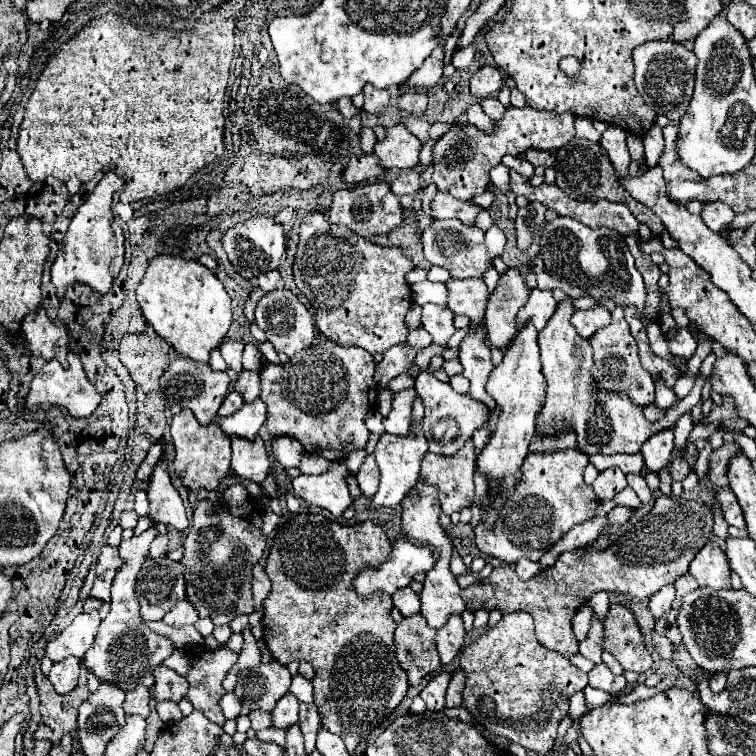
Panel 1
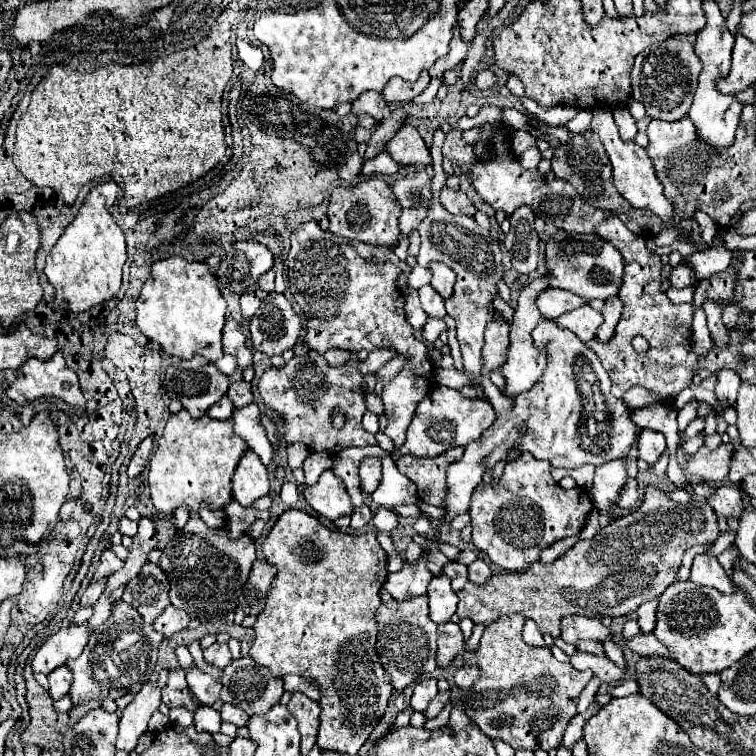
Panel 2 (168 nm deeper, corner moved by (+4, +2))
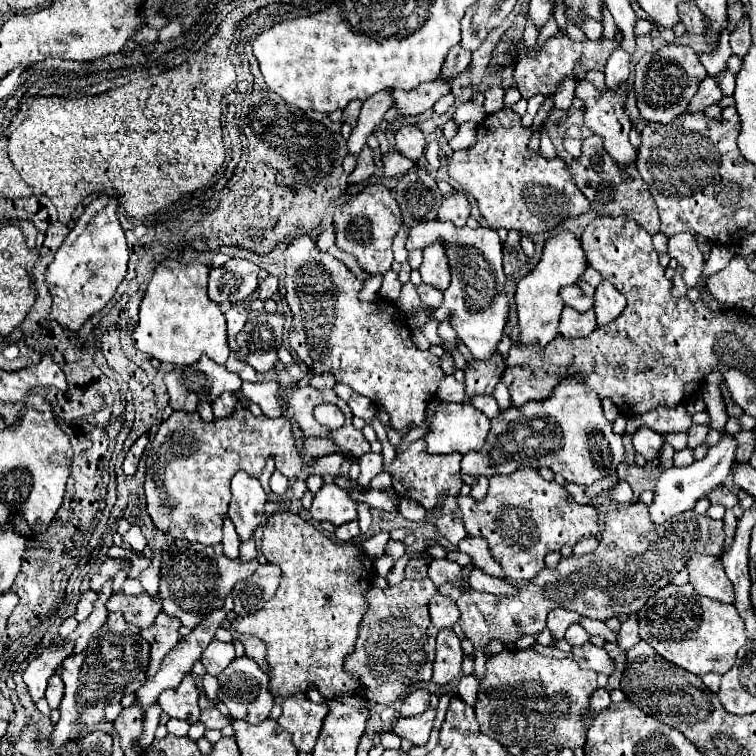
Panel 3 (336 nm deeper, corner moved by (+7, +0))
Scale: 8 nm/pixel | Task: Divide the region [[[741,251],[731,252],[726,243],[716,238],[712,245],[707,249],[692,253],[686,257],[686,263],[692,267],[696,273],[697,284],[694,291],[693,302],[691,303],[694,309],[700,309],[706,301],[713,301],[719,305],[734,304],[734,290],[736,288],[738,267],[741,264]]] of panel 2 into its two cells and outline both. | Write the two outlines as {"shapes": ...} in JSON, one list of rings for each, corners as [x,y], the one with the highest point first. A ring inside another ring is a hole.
{"shapes":[[[[716,238],[712,245],[705,249],[705,251],[702,250],[698,251],[698,253],[692,253],[685,260],[695,271],[696,280],[699,282],[727,269],[728,264],[731,264],[733,255],[733,252],[726,247],[726,243]]],[[[741,251],[733,252],[731,264],[720,273],[707,277],[696,284],[693,302],[694,309],[700,309],[706,301],[713,301],[719,305],[734,304],[734,290],[736,288],[738,267],[741,264]]]]}

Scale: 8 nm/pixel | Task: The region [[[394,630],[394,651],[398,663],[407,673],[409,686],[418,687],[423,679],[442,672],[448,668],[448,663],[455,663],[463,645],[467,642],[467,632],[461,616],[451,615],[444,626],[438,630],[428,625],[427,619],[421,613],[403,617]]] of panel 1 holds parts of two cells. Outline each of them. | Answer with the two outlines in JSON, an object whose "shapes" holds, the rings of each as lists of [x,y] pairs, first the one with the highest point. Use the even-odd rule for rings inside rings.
{"shapes":[[[[415,613],[403,617],[394,630],[394,651],[398,663],[403,666],[403,671],[407,673],[409,686],[418,687],[423,679],[442,672],[445,669],[437,654],[435,636],[437,630],[428,625],[427,619],[421,613]]],[[[451,615],[444,626],[440,626],[435,636],[437,654],[444,668],[448,663],[455,663],[463,645],[467,642],[467,632],[464,629],[464,622],[461,616]]]]}

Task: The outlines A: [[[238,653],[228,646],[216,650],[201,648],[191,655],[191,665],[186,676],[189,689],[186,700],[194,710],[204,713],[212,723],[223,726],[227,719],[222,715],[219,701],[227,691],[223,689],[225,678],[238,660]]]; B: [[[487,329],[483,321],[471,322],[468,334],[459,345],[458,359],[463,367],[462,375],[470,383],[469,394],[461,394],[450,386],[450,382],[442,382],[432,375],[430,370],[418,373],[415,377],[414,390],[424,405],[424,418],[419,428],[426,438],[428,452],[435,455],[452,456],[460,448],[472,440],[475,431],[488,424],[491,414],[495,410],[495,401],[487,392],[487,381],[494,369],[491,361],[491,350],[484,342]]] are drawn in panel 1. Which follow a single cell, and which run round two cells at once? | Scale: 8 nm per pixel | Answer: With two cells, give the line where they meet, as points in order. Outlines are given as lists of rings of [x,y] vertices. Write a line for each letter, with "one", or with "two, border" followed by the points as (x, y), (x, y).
A: one
B: two, border (468, 394), (480, 400), (487, 407), (490, 414)

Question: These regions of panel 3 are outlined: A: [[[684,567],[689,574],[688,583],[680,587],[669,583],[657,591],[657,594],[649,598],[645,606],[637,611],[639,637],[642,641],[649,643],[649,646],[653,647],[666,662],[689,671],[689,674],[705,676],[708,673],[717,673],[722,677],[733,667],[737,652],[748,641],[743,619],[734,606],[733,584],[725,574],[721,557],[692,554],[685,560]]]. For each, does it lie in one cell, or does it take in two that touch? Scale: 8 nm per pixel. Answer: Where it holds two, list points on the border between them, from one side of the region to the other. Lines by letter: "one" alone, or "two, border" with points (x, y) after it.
A: two, border (688, 582), (699, 594), (720, 602), (733, 604)

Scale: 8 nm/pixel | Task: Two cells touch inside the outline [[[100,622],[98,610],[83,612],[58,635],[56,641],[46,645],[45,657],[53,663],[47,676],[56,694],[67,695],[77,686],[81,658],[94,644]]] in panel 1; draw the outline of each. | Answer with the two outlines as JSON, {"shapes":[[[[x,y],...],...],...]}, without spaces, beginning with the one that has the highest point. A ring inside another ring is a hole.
{"shapes":[[[[98,610],[77,615],[76,619],[58,635],[56,641],[49,641],[46,645],[45,657],[53,664],[71,656],[83,658],[84,653],[95,642],[100,622]]],[[[71,656],[52,664],[50,674],[47,676],[54,686],[56,694],[67,695],[77,686],[80,671],[81,659]]]]}

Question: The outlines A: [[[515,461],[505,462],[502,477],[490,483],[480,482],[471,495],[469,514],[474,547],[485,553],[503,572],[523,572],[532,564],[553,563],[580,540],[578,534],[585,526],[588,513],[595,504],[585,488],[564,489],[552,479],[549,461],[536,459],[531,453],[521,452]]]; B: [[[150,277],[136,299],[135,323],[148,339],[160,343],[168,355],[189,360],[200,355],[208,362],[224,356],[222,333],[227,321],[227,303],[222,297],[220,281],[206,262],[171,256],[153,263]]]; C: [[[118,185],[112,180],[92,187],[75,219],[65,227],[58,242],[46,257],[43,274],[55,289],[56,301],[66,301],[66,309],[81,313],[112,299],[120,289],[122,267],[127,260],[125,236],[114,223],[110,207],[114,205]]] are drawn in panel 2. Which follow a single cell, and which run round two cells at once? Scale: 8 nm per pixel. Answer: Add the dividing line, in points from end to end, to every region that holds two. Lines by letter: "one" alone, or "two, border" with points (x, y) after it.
A: two, border (577, 534), (565, 536), (546, 546), (539, 553), (539, 561)
B: one
C: one

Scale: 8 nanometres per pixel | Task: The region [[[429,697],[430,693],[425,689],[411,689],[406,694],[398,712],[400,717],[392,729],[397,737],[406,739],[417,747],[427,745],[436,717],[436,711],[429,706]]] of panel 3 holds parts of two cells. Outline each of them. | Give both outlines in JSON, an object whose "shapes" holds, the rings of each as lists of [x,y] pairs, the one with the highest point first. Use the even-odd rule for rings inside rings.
{"shapes":[[[[422,688],[411,689],[401,705],[401,710],[398,712],[401,717],[413,717],[421,715],[424,711],[430,708],[430,693]]],[[[429,708],[427,711],[424,711],[424,713],[421,713],[421,715],[413,717],[400,716],[392,732],[395,733],[397,737],[406,739],[417,747],[427,745],[430,737],[429,734],[432,731],[433,722],[436,717],[435,712],[433,708]]]]}

